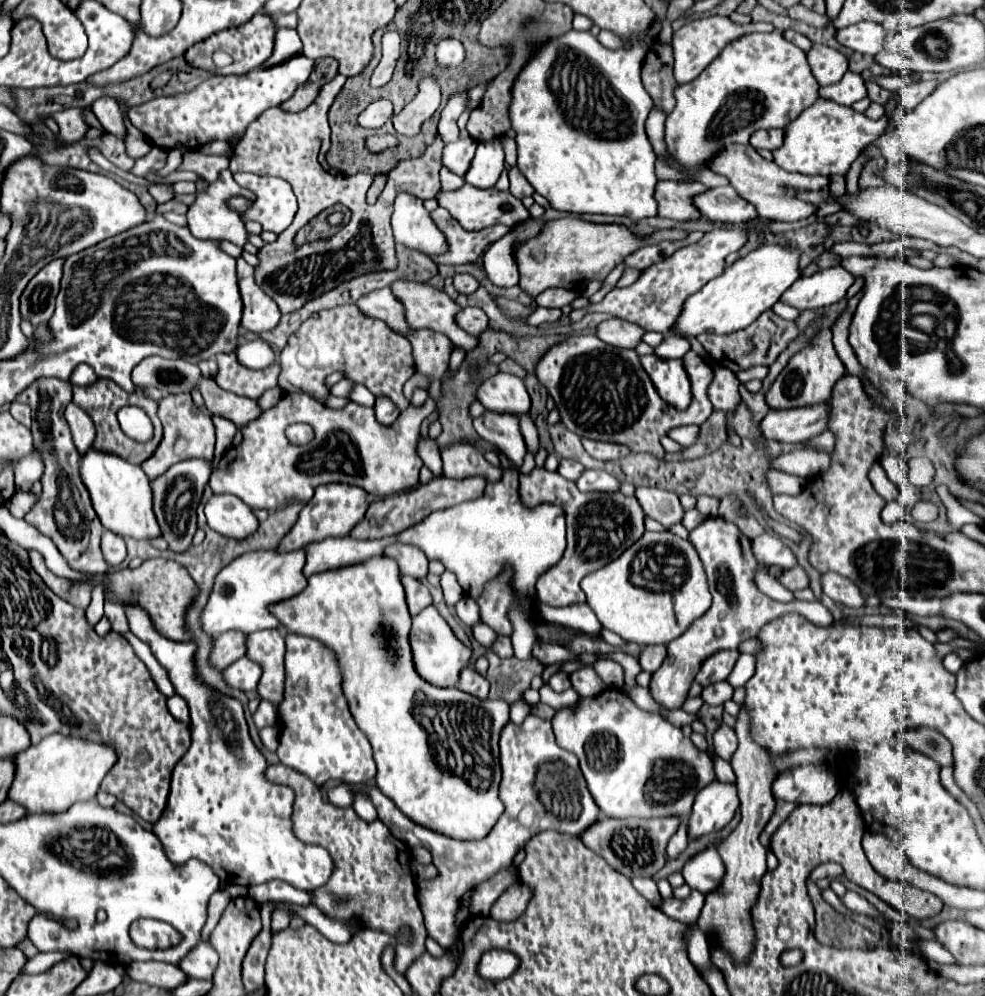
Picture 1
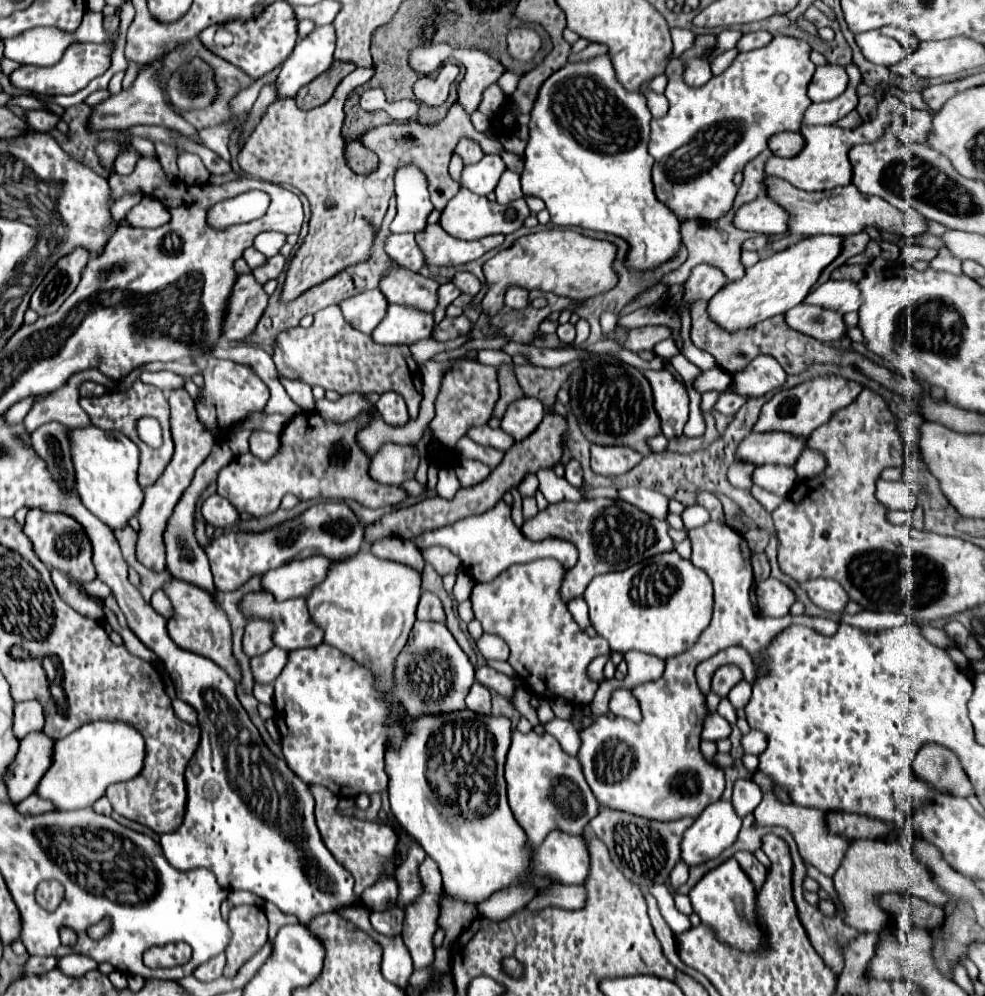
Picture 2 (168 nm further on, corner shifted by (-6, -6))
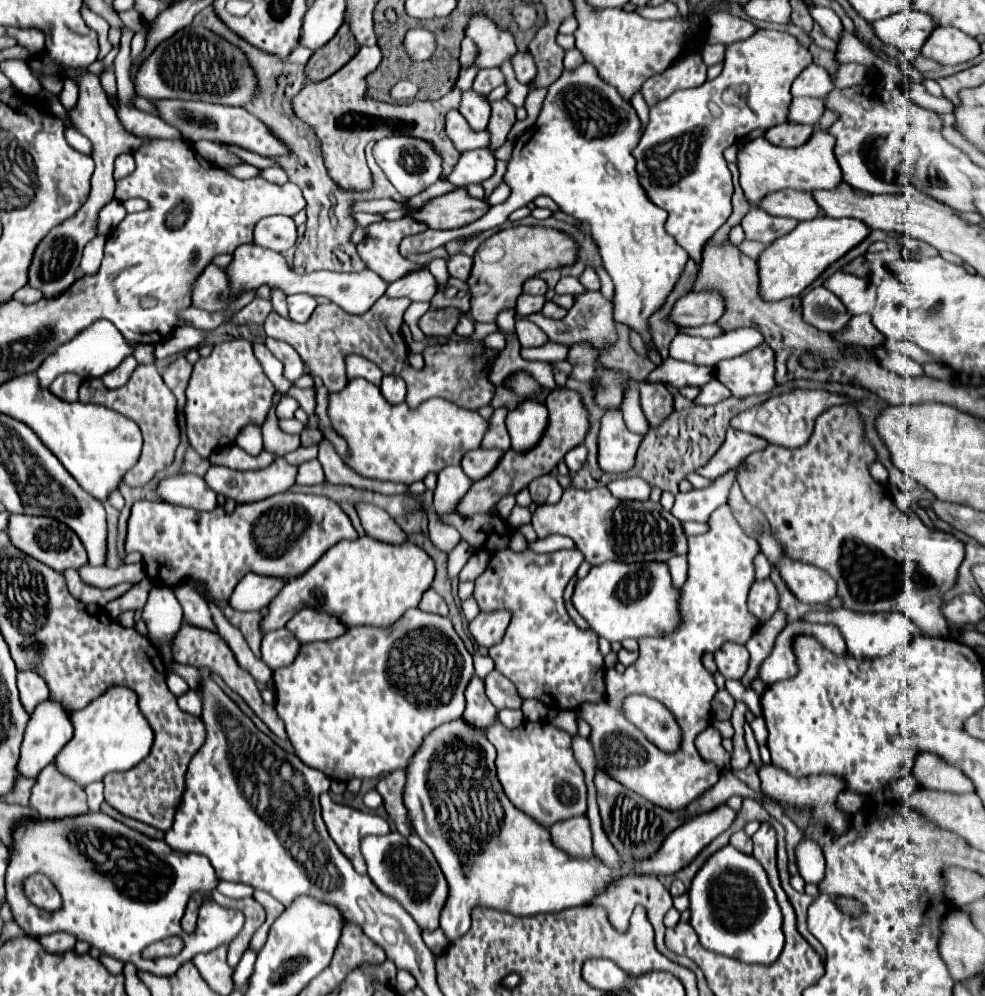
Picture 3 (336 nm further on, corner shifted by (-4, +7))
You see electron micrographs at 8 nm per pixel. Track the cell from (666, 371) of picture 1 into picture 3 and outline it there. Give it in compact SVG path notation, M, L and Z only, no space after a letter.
M639 384L641 408L651 428L657 428L673 412L673 396L663 384Z

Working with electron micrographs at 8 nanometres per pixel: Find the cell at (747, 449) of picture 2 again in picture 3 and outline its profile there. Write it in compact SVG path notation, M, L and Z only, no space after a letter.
M729 428L727 436L723 440L723 446L715 452L715 456L709 460L707 466L697 470L697 474L713 482L719 476L727 474L729 470L733 470L735 466L739 466L739 462L745 456L749 456L751 452L757 452L765 446L767 446L765 440L761 440L757 436L751 436L747 432L737 432L737 430Z

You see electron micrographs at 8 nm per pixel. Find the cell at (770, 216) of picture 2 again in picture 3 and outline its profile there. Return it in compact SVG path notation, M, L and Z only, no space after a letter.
M781 190L767 194L761 200L759 208L763 208L773 216L787 216L795 220L813 220L821 212L811 192L799 192L799 190Z

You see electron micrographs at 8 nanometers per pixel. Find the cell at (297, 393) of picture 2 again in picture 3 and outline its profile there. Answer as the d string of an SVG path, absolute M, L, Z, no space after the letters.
M267 338L265 340L265 346L271 350L271 354L283 362L285 366L285 376L295 382L299 376L303 376L303 362L299 358L299 354L291 348L291 346L285 346L283 342L279 340L273 340L273 338Z

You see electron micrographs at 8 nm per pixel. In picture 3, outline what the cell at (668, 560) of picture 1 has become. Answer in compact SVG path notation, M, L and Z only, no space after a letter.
M605 562L593 566L591 572L575 584L573 606L587 620L589 628L597 636L607 638L609 642L621 642L625 638L643 638L643 636L667 636L677 630L677 600L679 590L673 588L669 580L667 564L623 564L623 562Z

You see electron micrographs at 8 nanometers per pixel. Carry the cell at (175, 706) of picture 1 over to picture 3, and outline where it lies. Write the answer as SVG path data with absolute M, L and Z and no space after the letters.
M189 690L187 694L183 694L179 698L179 708L183 712L193 714L193 716L201 716L201 698L199 698L199 694L193 692L193 690Z

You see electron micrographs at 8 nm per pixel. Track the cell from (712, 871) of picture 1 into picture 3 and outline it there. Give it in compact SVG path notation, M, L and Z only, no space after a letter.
M731 844L715 852L693 878L689 888L689 924L703 948L745 964L773 964L785 944L781 908L763 866Z

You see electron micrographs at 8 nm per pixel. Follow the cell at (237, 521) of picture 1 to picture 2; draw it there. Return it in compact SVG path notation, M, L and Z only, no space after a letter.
M211 495L203 503L201 511L203 511L203 517L207 519L207 523L211 523L215 527L233 527L241 521L239 511L227 499L223 499L219 495Z

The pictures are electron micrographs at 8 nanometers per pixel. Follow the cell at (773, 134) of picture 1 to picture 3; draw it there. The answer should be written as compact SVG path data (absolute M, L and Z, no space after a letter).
M783 122L783 124L777 124L773 128L769 128L765 132L765 138L775 144L775 146L803 146L811 134L815 132L813 126L805 126L805 124L793 124L793 122Z

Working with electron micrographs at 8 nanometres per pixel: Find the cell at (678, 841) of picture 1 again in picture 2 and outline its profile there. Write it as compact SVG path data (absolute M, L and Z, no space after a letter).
M679 861L675 865L675 869L671 871L671 885L673 885L673 889L677 889L679 885L683 885L687 881L687 877L689 877L689 867L683 865L683 861Z

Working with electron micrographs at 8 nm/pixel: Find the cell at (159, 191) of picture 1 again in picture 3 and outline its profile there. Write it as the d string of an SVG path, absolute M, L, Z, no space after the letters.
M297 46L297 48L291 52L289 60L291 60L291 62L297 62L297 64L305 64L305 62L311 58L311 54L313 54L313 50L309 50L309 48L305 48L305 46Z

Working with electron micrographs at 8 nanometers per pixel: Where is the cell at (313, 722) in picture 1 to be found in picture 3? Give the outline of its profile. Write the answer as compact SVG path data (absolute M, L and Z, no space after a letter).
M419 608L407 610L401 620L397 620L397 624L389 626L389 628L373 628L373 626L355 626L349 628L349 632L337 640L331 642L313 642L313 644L303 644L299 650L299 656L295 658L295 662L287 668L279 668L273 672L275 674L275 686L277 686L277 714L279 718L285 722L287 728L287 736L295 748L295 754L311 768L321 770L327 778L331 780L341 780L341 782L349 782L351 778L379 778L383 774L389 774L393 770L405 768L413 756L413 752L417 752L417 748L421 748L423 738L437 726L449 722L449 720L459 720L463 716L465 710L465 688L473 676L473 660L471 654L467 652L463 640L457 636L457 632L453 630L453 624L449 618L445 616L437 616L437 614L427 614L421 612Z

